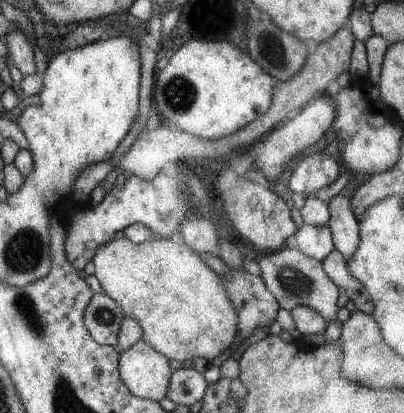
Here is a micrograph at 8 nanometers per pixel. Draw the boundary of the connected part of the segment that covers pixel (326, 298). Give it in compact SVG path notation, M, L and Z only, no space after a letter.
M290 242L280 250L271 253L262 253L257 260L260 267L260 274L268 290L276 297L280 308L291 311L296 305L311 306L317 310L329 323L330 321L340 321L337 319L339 286L336 286L330 277L325 273L322 262L315 258L306 256L296 244Z

